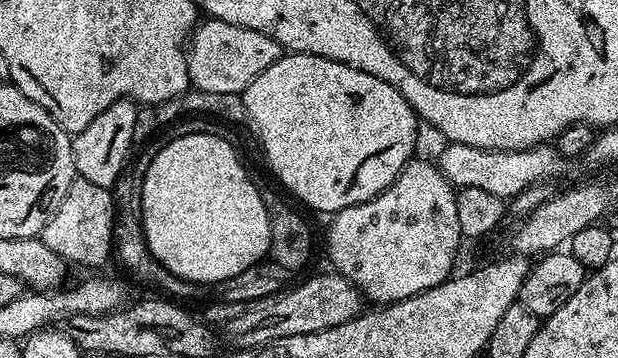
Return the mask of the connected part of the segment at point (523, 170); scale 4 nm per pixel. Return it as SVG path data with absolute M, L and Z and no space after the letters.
M451 142L445 146L440 166L442 176L449 183L458 189L488 189L488 193L496 193L496 197L507 201L513 200L524 189L549 184L553 175L562 175L566 171L567 160L559 155L553 145L529 147L523 151L485 151L483 147Z

